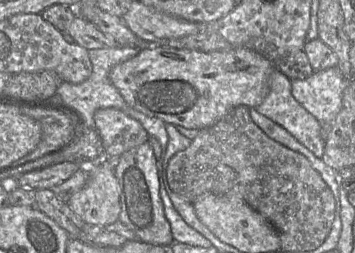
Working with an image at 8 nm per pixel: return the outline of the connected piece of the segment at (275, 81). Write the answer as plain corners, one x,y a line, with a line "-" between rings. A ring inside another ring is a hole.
275,67
269,77
268,95
259,106
255,107
255,109
260,114
286,129
316,157
322,159
325,148
323,125
293,97
291,93
291,79
280,72
278,68

